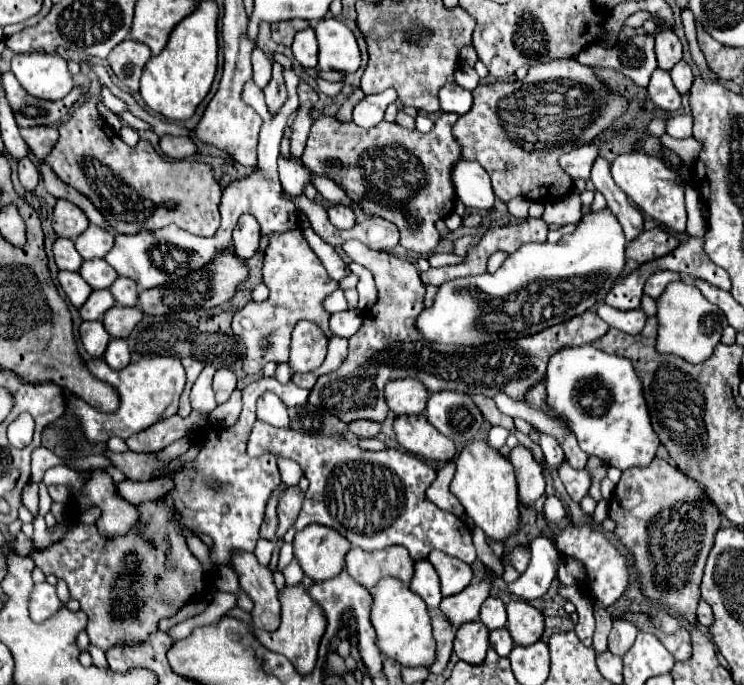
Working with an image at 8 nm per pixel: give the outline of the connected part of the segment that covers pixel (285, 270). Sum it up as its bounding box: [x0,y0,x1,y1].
[233,228,347,388]

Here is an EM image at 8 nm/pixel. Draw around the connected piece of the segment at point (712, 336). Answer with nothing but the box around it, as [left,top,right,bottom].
[655,282,727,364]

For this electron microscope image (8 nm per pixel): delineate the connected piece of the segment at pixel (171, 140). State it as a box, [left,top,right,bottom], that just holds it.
[159,136,195,160]

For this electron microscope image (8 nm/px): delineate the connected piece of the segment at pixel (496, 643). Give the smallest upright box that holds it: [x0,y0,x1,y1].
[489,628,513,656]

